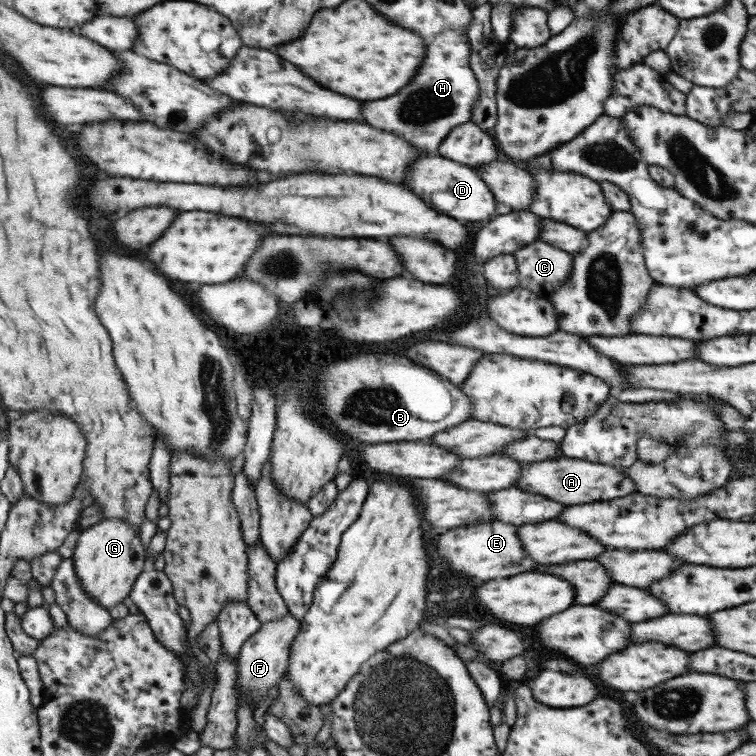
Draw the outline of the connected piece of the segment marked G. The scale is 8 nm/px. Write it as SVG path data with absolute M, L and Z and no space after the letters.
M107 518L82 531L72 559L84 591L108 610L129 603L134 584L146 564L145 554L138 528L124 520Z

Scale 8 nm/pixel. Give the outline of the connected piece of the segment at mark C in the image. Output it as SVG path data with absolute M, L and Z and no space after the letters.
M541 239L522 246L515 256L520 285L544 299L550 300L574 270L574 255Z

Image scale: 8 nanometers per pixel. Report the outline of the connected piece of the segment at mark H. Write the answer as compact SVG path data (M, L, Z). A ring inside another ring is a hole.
M446 30L428 45L422 67L404 89L385 100L363 104L365 120L370 126L407 139L413 147L429 155L439 156L440 147L451 131L472 121L474 106L481 94L480 82L470 60L468 33Z

